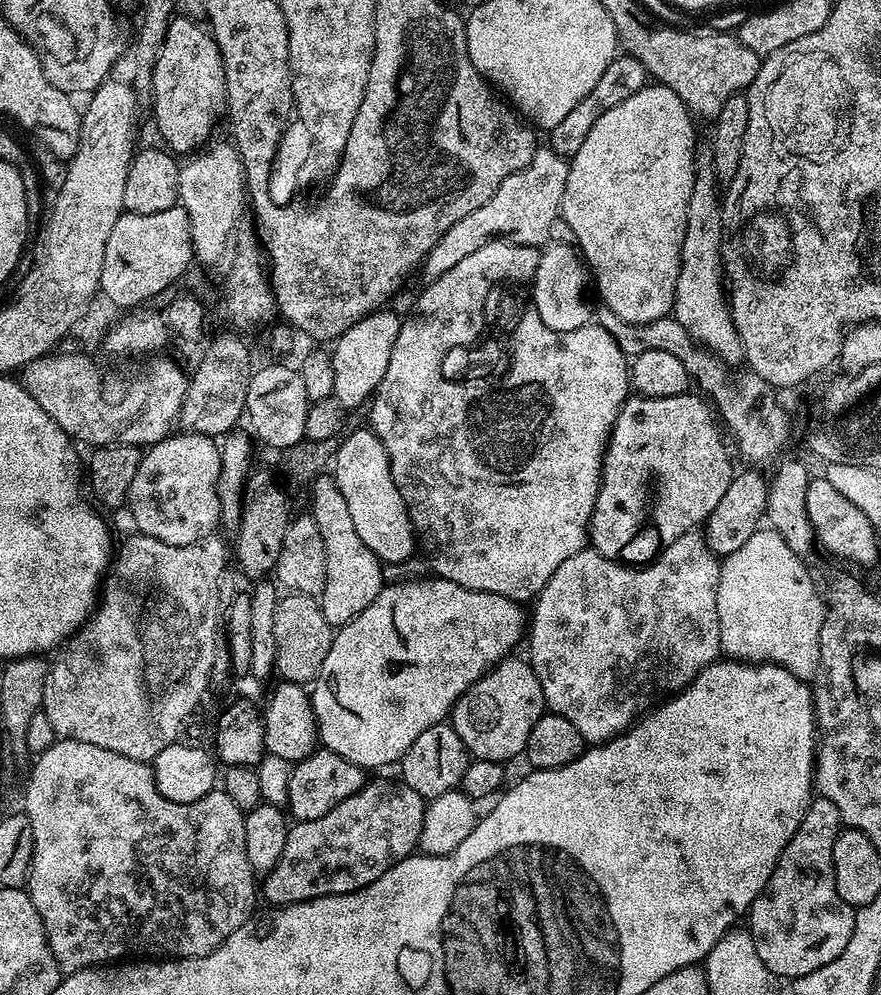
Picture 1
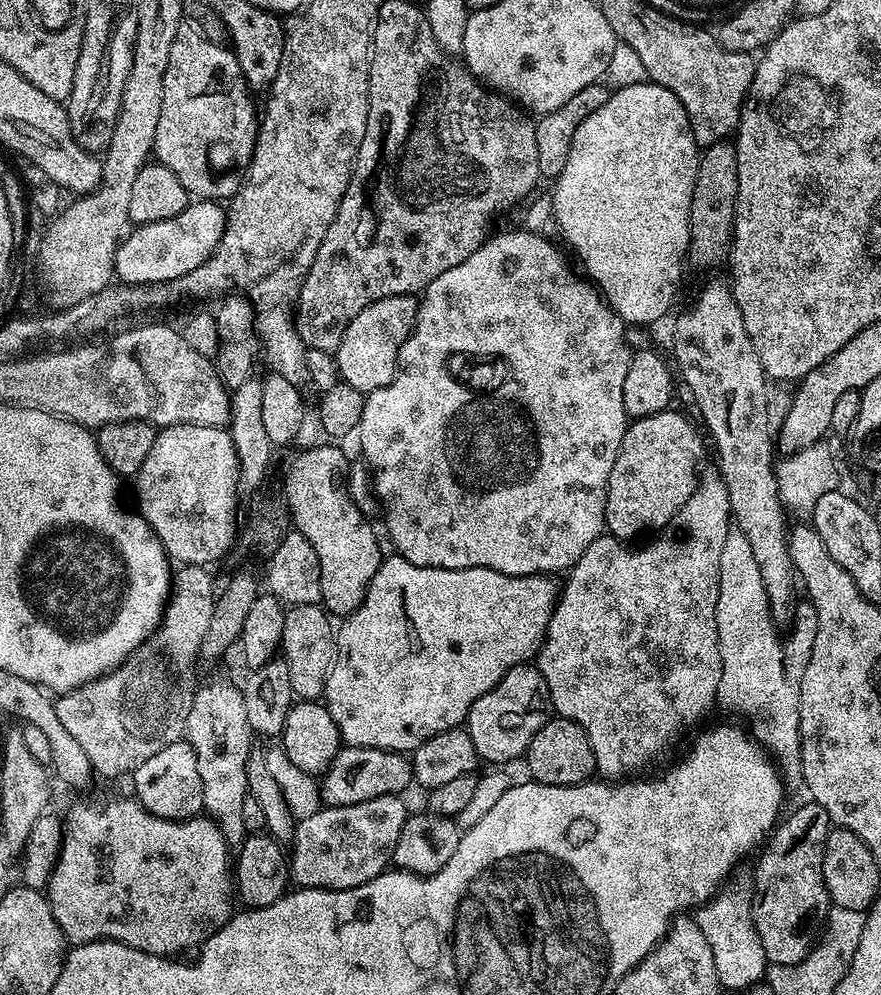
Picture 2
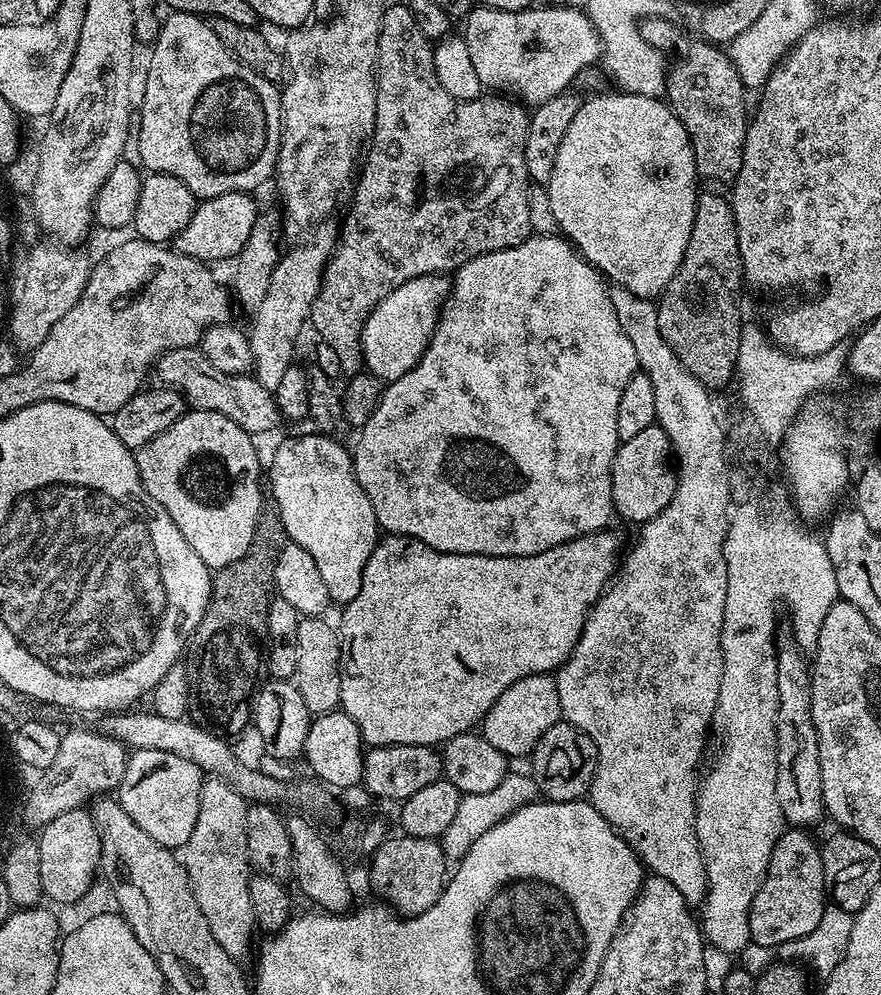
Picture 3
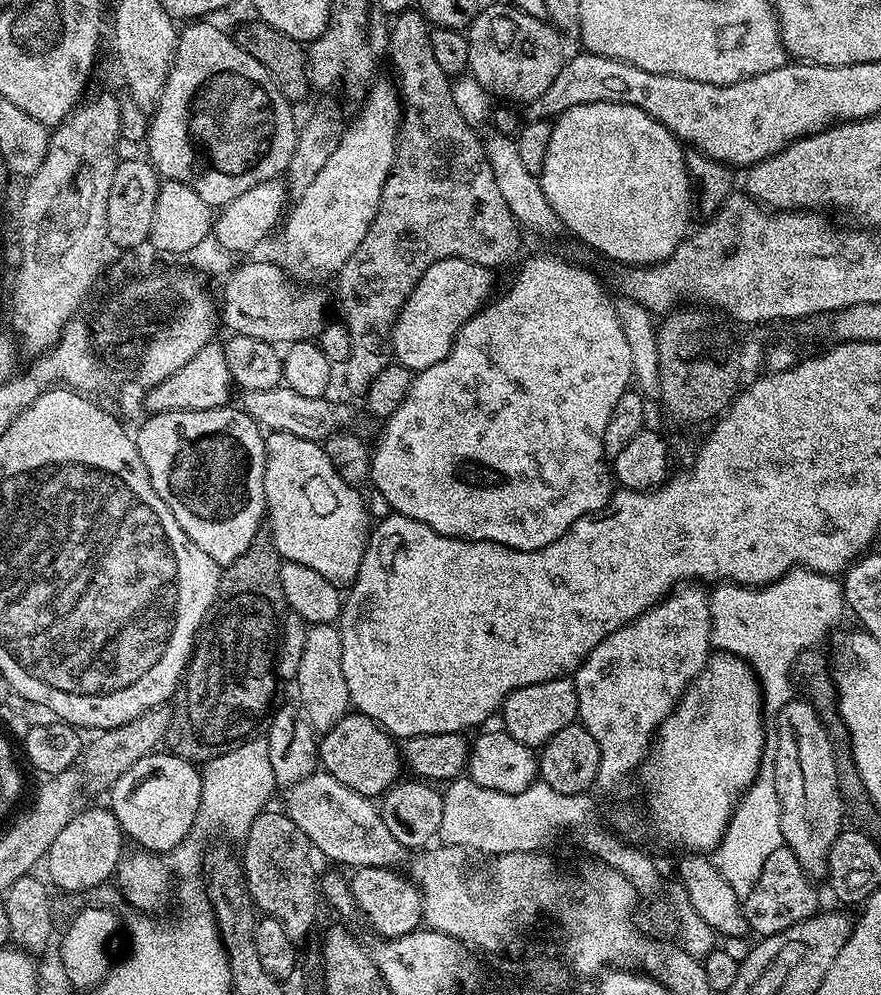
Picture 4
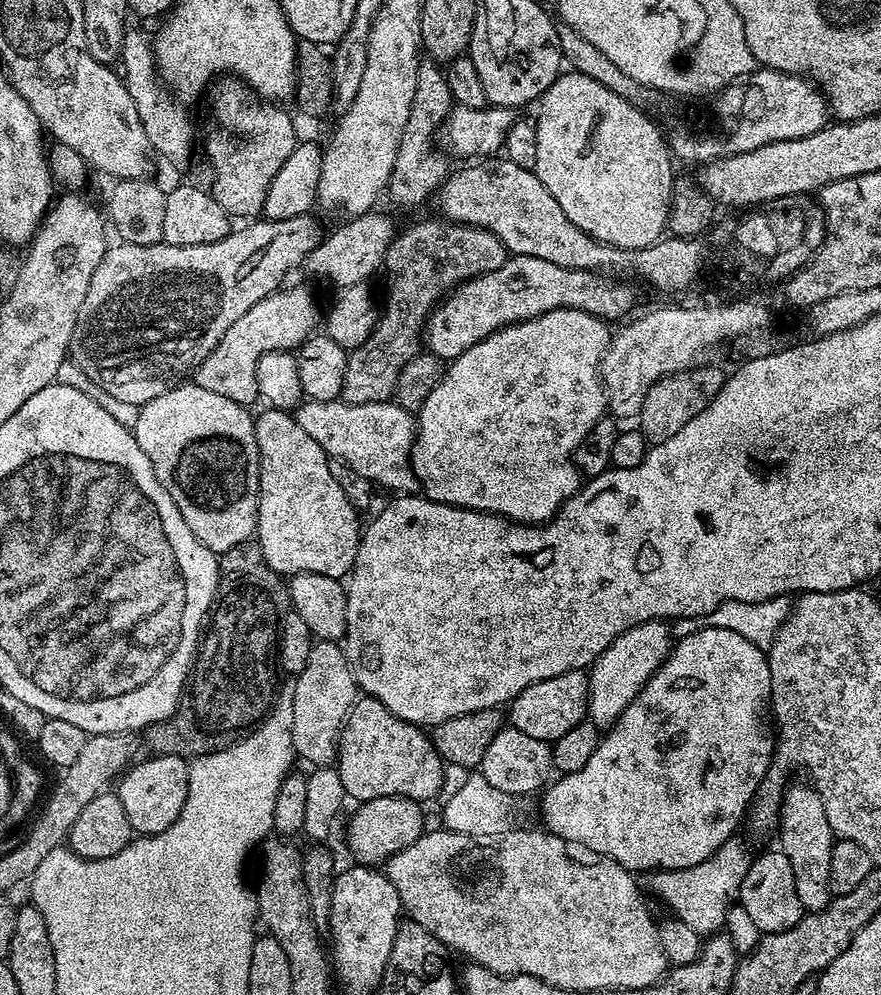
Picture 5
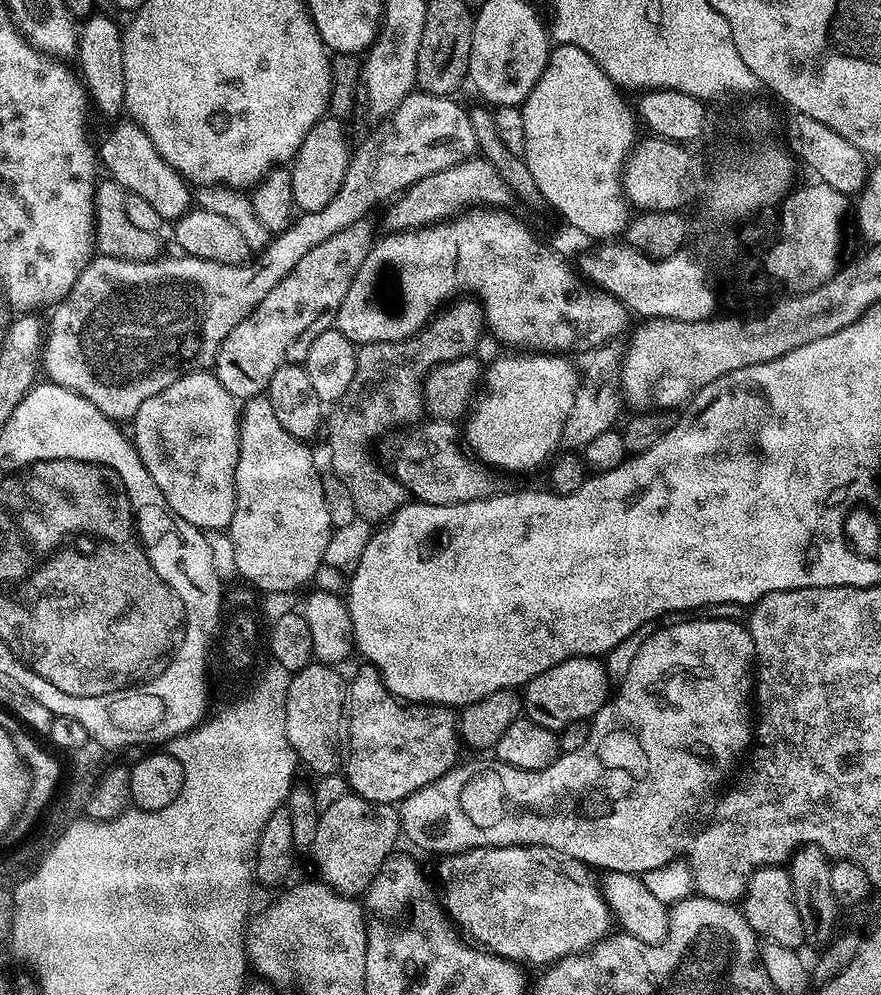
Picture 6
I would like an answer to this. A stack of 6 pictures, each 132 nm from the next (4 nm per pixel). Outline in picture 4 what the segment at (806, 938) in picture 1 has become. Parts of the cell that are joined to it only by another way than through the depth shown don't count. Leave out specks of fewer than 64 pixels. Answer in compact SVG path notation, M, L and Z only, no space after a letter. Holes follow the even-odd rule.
M789 848L774 850L774 854L766 858L766 864L758 874L758 880L754 882L754 888L742 900L744 917L749 929L753 933L757 932L755 935L760 938L773 936L816 915L821 904L816 897L815 887L817 888L817 885L812 877L804 873L802 866L798 866L798 858L794 858Z

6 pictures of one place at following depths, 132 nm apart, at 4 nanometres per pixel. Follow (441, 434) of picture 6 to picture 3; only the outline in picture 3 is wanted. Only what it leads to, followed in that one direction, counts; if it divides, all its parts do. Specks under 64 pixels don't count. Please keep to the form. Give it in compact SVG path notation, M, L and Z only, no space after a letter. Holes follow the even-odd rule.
M199 347L179 348L165 352L154 365L154 372L160 375L159 383L175 388L193 409L201 412L217 412L242 426L249 434L268 432L276 423L281 423L280 411L276 408L276 397L257 382L255 375L222 374L214 370L210 362L200 353Z

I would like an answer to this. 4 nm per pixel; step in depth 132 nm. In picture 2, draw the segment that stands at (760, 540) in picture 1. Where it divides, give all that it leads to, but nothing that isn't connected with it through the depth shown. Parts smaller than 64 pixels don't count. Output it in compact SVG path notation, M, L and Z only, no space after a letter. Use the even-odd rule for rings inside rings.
M729 530L722 545L716 607L718 646L722 654L722 682L718 682L716 698L719 707L752 720L751 735L774 757L787 791L803 797L806 789L800 757L800 679L810 650L814 650L818 618L816 608L810 602L797 603L792 637L785 648L772 619L774 613L768 606L762 574L758 574L758 562L754 562L754 550L750 550L746 534Z

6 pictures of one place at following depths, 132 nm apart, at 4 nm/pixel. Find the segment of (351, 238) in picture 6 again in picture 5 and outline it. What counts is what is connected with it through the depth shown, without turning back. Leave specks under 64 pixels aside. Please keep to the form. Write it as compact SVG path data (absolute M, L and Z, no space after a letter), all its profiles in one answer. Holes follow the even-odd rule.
M288 288L270 293L266 298L254 302L226 334L214 346L210 354L196 368L194 383L202 386L202 390L210 390L214 394L222 394L222 398L230 398L230 402L238 402L252 406L258 400L260 391L256 381L258 358L270 352L286 352L295 350L317 331L316 323L321 323L322 308L316 305L312 292L308 288Z

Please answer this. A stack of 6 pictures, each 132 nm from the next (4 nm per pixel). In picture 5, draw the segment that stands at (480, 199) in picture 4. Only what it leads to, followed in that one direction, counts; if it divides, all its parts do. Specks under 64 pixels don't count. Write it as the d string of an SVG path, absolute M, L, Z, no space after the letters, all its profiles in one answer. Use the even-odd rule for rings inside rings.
M424 58L418 70L418 86L414 94L414 106L410 110L408 125L400 143L400 153L396 156L396 165L392 171L392 180L387 191L392 192L392 200L404 208L420 204L428 195L435 193L450 175L449 157L443 151L432 149L432 135L437 135L444 119L454 107L450 86L444 77L445 69L437 61ZM443 218L436 220L420 220L409 228L401 227L398 235L393 239L384 258L383 271L388 271L388 301L382 304L382 315L376 321L376 328L366 338L360 348L351 349L346 366L346 378L340 391L340 399L347 404L369 404L392 400L398 374L402 374L402 366L410 362L410 358L420 355L422 351L422 337L426 332L428 318L437 303L457 284L472 280L482 274L490 274L502 266L510 255L508 248L490 230L476 228L473 224L454 224Z

